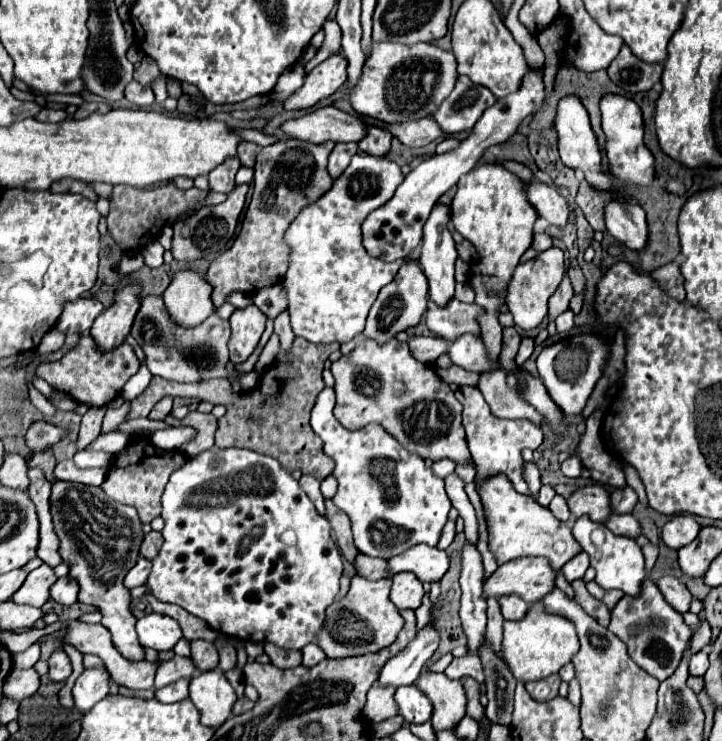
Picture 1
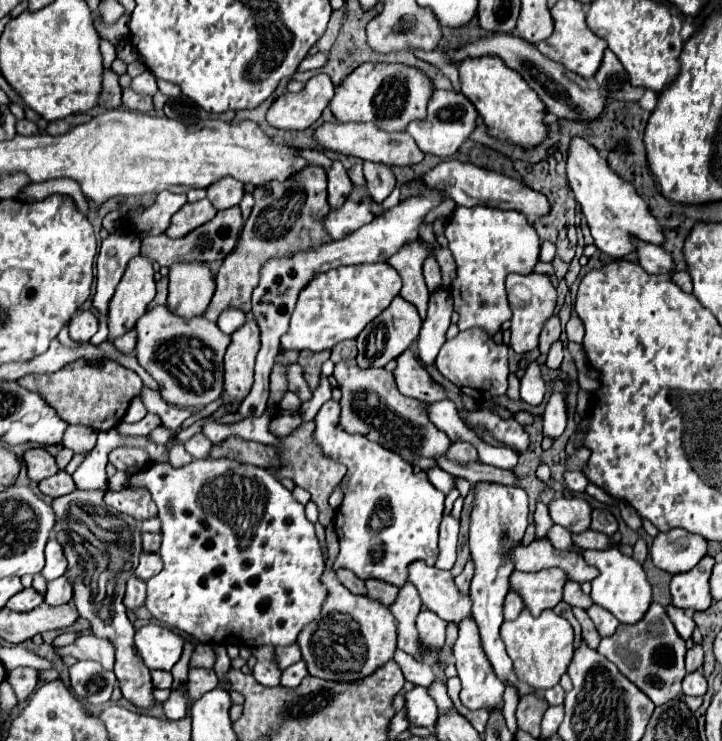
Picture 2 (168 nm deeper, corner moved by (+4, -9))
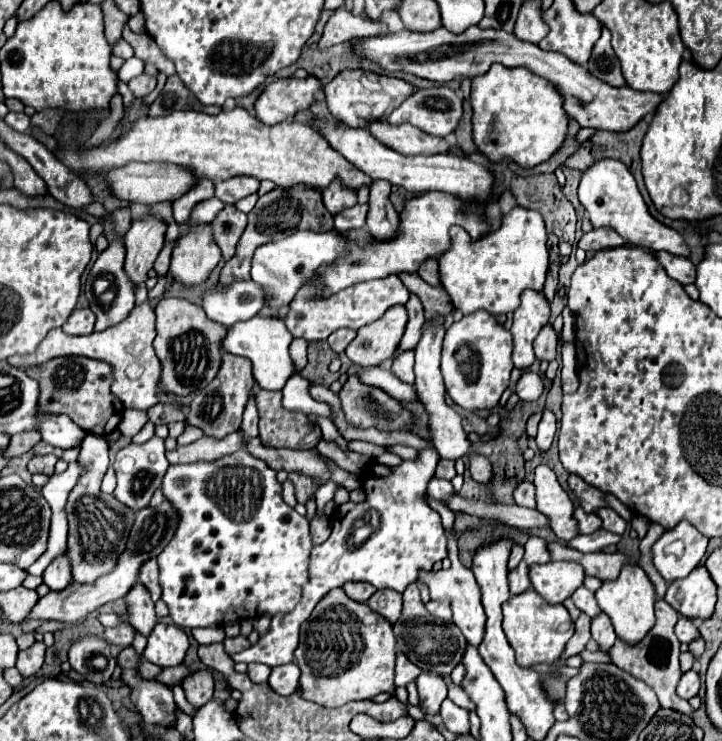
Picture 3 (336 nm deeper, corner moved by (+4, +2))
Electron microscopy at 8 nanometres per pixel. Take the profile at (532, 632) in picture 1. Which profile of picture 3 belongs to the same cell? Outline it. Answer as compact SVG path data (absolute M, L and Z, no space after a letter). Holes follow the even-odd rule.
M534 589L524 591L522 595L512 595L504 603L504 633L508 637L508 643L516 651L516 661L522 667L530 667L534 663L556 663L562 655L562 649L566 647L568 639L574 633L574 623L570 619L570 613L564 605L550 605L538 597Z

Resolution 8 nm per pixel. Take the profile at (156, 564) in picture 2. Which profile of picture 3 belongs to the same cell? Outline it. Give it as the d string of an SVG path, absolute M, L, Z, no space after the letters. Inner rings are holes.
M146 561L140 569L140 583L150 591L152 601L158 601L162 595L162 587L158 581L158 563L156 561Z

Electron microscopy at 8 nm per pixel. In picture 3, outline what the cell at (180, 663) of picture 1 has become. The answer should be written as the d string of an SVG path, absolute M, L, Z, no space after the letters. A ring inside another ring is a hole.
M142 661L142 665L138 665L138 675L140 677L146 677L146 679L154 679L158 673L160 673L162 669L160 667L156 667L154 663L150 663L150 661Z

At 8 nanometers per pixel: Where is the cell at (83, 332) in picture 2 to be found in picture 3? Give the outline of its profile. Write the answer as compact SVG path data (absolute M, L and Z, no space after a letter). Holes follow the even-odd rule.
M74 309L68 321L62 325L68 335L88 335L94 331L94 313L90 309Z

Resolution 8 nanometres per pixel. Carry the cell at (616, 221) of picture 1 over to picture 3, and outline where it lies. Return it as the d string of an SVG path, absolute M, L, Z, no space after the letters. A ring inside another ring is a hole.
M658 253L656 259L658 259L660 265L668 271L668 275L670 275L672 279L676 279L678 283L690 285L690 283L696 281L696 267L692 265L690 259L674 257L674 255L668 255L668 253Z

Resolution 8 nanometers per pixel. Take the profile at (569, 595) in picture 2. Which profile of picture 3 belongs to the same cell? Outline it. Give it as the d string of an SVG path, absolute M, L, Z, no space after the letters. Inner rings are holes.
M586 587L576 589L576 591L574 591L574 595L572 595L572 601L574 601L574 605L576 605L582 613L586 613L590 619L594 619L596 615L600 615L600 613L602 613L602 611L598 609L596 601L594 601L594 593L592 593L592 591L588 591Z

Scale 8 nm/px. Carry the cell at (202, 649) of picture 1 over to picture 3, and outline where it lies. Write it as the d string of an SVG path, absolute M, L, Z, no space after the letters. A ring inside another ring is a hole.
M198 671L194 675L188 675L182 683L182 689L190 705L194 705L196 709L206 705L212 699L212 691L214 691L214 681L210 671Z

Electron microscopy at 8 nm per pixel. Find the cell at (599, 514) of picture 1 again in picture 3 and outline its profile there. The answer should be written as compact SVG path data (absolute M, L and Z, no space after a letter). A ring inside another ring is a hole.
M546 465L536 467L534 475L534 487L536 487L536 509L548 517L550 529L554 535L562 541L568 541L574 535L562 535L562 525L570 525L574 513L574 504L567 491L562 489L554 471Z

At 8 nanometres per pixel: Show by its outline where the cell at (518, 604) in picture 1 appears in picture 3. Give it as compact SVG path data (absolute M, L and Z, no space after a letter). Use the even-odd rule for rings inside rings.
M522 559L520 565L508 575L508 583L510 583L510 593L512 595L518 595L518 593L524 593L532 583L530 583L530 577L528 577L528 565L526 561Z

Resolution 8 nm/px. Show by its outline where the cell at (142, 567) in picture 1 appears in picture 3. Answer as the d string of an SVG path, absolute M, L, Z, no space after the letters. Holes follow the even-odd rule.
M134 585L134 589L130 589L130 593L126 595L126 605L130 609L130 623L134 625L134 629L148 637L158 623L158 617L150 593L146 593L146 587Z

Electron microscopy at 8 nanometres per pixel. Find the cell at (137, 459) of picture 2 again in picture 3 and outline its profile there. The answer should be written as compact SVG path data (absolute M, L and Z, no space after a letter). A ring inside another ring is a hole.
M152 437L142 445L134 445L130 443L128 447L120 449L114 461L114 471L116 471L116 489L114 489L114 497L130 507L132 511L140 511L144 507L148 507L152 493L162 485L162 477L168 469L168 461L166 461L166 449L164 449L164 439L160 437Z

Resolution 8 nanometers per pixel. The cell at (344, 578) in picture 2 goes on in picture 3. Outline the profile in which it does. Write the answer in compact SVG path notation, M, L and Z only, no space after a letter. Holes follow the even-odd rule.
M350 583L350 585L344 585L344 593L354 599L354 601L360 601L360 603L366 603L370 599L370 595L374 595L374 587L372 585L366 585L366 583Z

